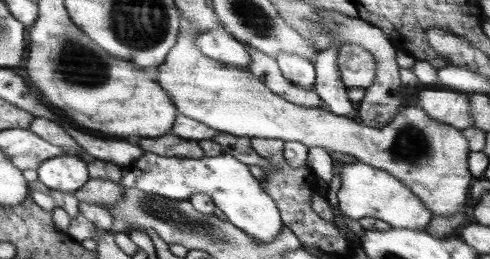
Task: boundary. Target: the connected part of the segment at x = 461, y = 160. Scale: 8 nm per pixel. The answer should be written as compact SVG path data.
M186 20L182 24L182 30L180 37L177 39L177 43L172 47L170 53L168 54L167 61L165 62L165 67L157 67L159 71L155 73L155 79L157 83L161 83L161 87L165 87L165 91L169 91L169 95L173 95L173 99L177 99L177 107L181 107L181 113L183 115L189 115L191 119L201 119L201 123L209 123L209 127L216 128L217 132L229 133L235 136L247 136L247 138L266 138L266 139L283 139L287 141L299 141L303 145L307 145L307 148L319 147L327 151L337 151L337 153L347 153L353 154L357 161L368 163L369 165L375 166L376 168L381 168L383 171L389 172L391 175L397 176L408 188L410 188L416 196L419 196L421 203L425 205L432 212L432 215L437 215L441 217L452 217L453 213L457 213L459 209L465 207L467 203L467 193L469 193L469 187L471 187L471 177L472 172L468 168L468 157L471 154L471 146L468 144L467 137L464 133L451 125L441 123L435 119L432 119L427 112L421 108L421 105L416 101L409 103L409 107L405 107L405 111L401 111L401 115L397 115L396 118L392 120L391 123L385 125L381 128L369 127L367 124L361 123L358 119L351 119L347 116L335 115L329 111L323 111L321 108L307 108L302 106L297 106L296 104L290 103L285 100L284 97L277 95L277 93L271 91L263 81L259 80L254 74L247 71L245 68L237 68L234 66L229 66L227 64L219 63L211 57L203 55L202 51L196 44L196 40L200 36L200 31L198 27L189 20Z

